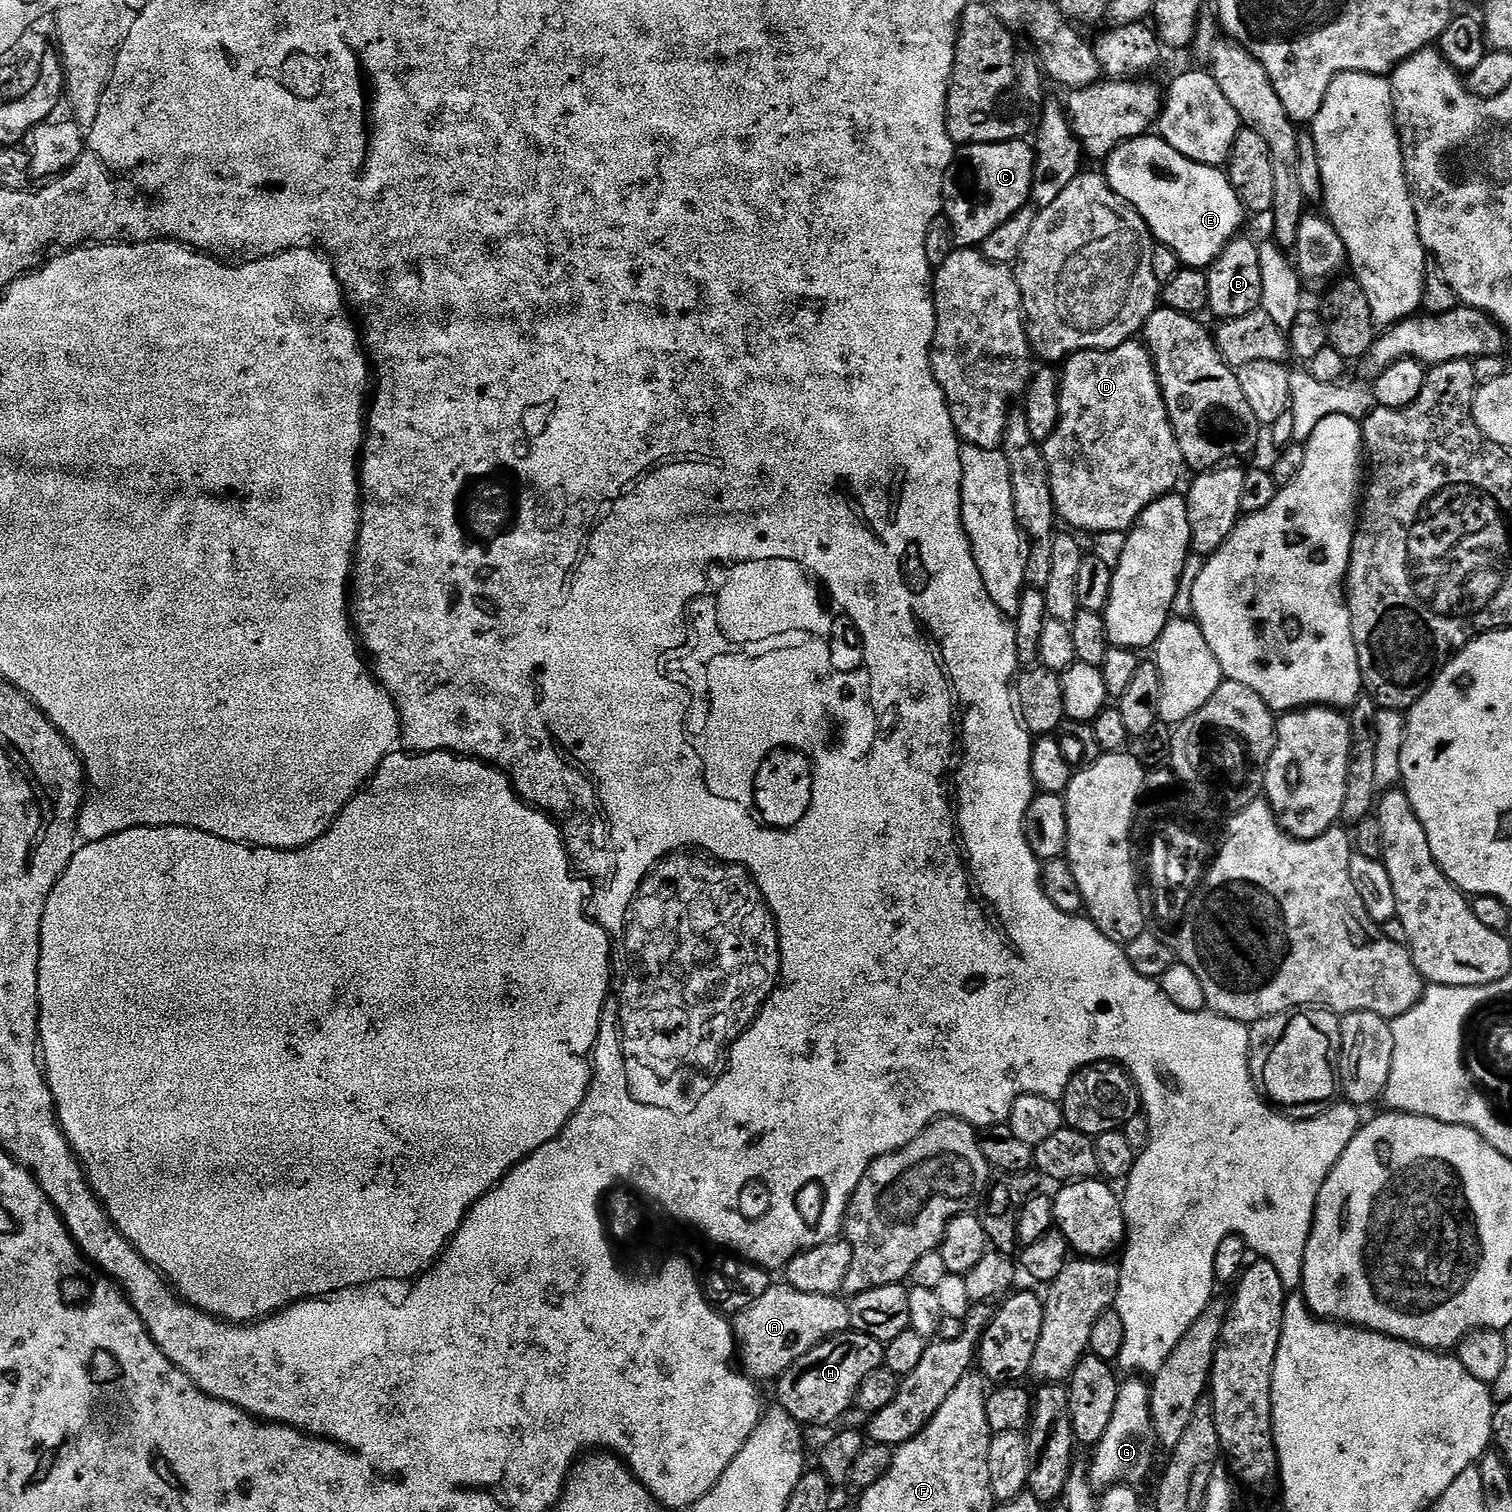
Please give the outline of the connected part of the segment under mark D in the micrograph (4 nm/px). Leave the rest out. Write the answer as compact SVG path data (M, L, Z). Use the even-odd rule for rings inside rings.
M1130 339L1122 346L1094 352L1073 352L1062 364L1060 378L1060 421L1050 439L1042 444L1046 466L1050 474L1050 490L1056 503L1056 514L1072 528L1081 528L1084 532L1124 532L1131 524L1135 525L1140 515L1156 500L1177 491L1176 483L1180 480L1180 471L1185 471L1186 465L1182 458L1182 450L1176 441L1172 422L1168 418L1166 402L1160 389L1160 379L1156 377L1156 361L1152 353L1143 343Z

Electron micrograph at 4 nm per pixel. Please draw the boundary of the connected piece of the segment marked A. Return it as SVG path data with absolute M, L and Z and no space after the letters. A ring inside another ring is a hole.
M780 1282L766 1290L754 1306L746 1306L746 1310L735 1313L734 1331L748 1363L747 1375L757 1382L779 1381L786 1370L793 1368L817 1344L849 1331L852 1319L848 1304L840 1299L839 1295L802 1294L802 1290L794 1290Z

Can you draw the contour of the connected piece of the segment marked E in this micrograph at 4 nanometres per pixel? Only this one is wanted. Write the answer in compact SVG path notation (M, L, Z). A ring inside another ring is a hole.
M1145 134L1133 140L1127 140L1125 144L1119 144L1106 157L1107 164L1108 184L1134 210L1138 210L1140 217L1148 223L1153 237L1161 245L1164 243L1163 247L1167 251L1175 252L1176 259L1181 265L1201 270L1207 269L1224 253L1228 243L1236 239L1241 231L1240 223L1243 222L1244 216L1246 217L1246 209L1241 204L1223 167L1210 168L1205 164L1198 164L1178 154L1174 146L1170 146L1154 134Z

